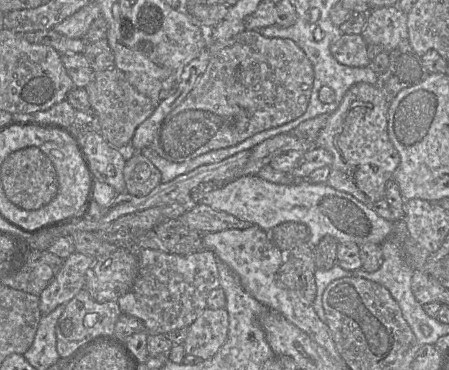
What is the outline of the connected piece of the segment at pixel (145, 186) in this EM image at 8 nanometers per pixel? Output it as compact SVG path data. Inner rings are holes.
M134 152L124 167L126 191L135 197L147 196L161 182L161 172L141 152Z

